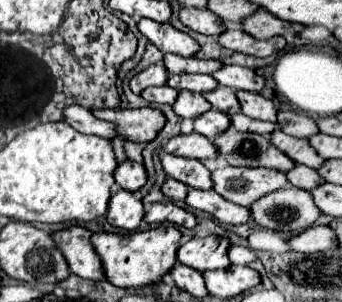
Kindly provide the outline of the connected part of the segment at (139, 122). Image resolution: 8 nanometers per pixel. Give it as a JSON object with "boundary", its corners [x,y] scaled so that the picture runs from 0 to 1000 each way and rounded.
{"boundary":[[[447,354],[278,361],[272,381],[284,381],[284,394],[330,407],[342,421],[342,447],[389,474],[430,474],[453,460],[453,447],[482,414],[482,381]]]}

